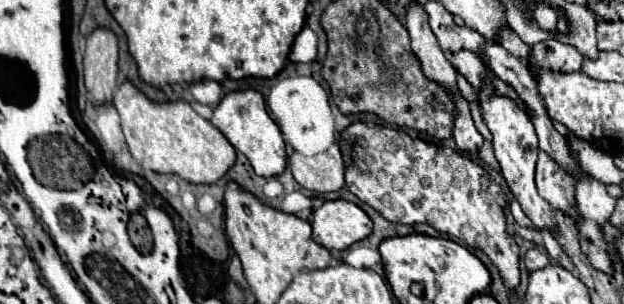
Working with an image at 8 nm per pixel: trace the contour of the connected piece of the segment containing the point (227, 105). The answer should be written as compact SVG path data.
M248 89L248 91L228 93L216 105L212 125L224 133L224 137L234 145L236 151L244 153L250 159L256 175L268 179L268 177L278 177L286 169L286 145L282 131L268 115L264 97L258 91Z

